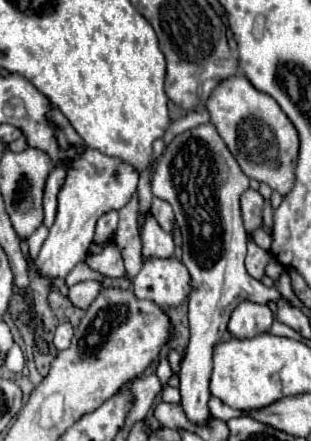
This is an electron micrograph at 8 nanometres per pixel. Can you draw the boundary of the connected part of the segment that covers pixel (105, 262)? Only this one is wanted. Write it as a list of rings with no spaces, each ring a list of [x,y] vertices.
[[[110,244],[102,254],[98,256],[88,256],[86,258],[86,264],[92,268],[92,270],[102,270],[102,274],[110,276],[110,278],[120,278],[120,276],[126,276],[126,270],[124,270],[124,262],[122,262],[122,256],[120,256],[120,250],[116,248],[116,244]]]

